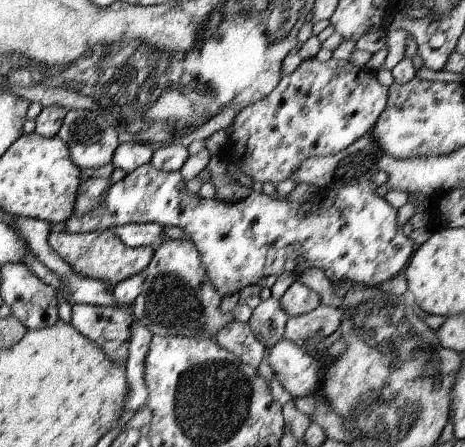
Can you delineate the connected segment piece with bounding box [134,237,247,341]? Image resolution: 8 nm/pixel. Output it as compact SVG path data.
M166 237L154 251L154 258L144 272L142 292L134 302L134 318L137 324L146 326L153 335L206 336L212 341L218 330L226 328L235 319L246 318L246 310L237 309L236 318L233 311L220 310L222 297L219 289L207 272L202 253L190 238Z

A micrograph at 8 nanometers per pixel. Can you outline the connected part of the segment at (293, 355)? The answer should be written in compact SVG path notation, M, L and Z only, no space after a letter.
M284 336L270 348L268 364L273 370L273 376L293 399L320 392L320 366L304 346L298 346Z

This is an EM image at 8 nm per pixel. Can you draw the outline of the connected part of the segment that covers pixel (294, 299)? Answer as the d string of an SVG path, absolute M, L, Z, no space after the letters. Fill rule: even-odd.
M296 280L281 297L280 306L289 317L302 316L318 308L320 299L318 293Z

